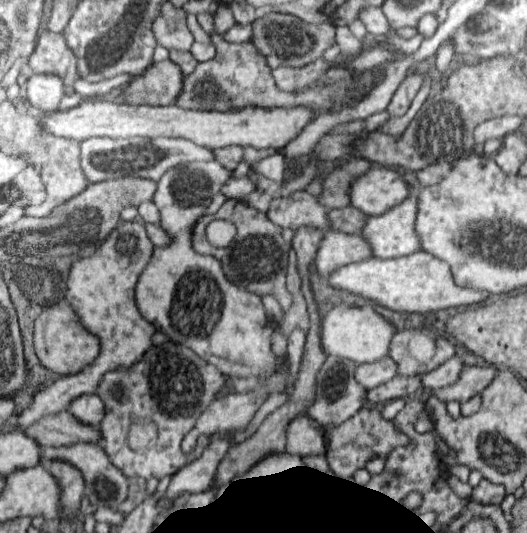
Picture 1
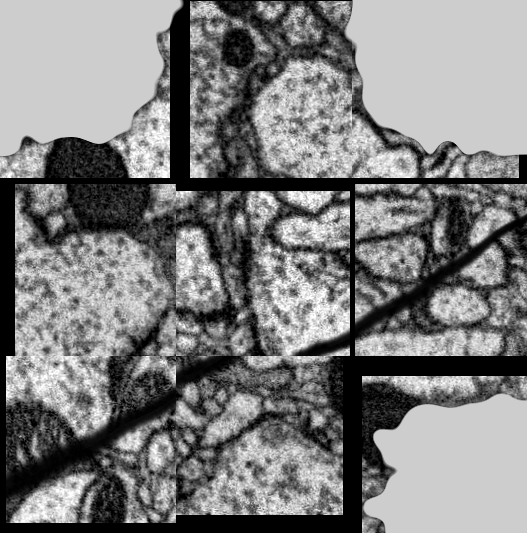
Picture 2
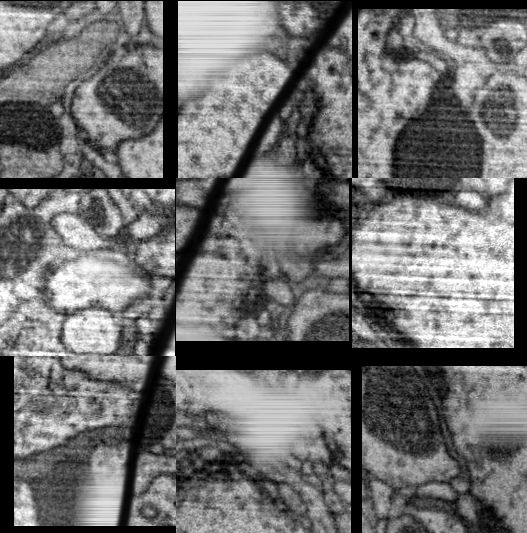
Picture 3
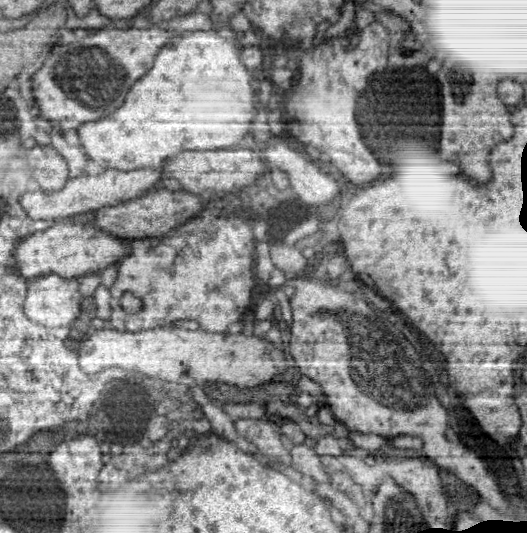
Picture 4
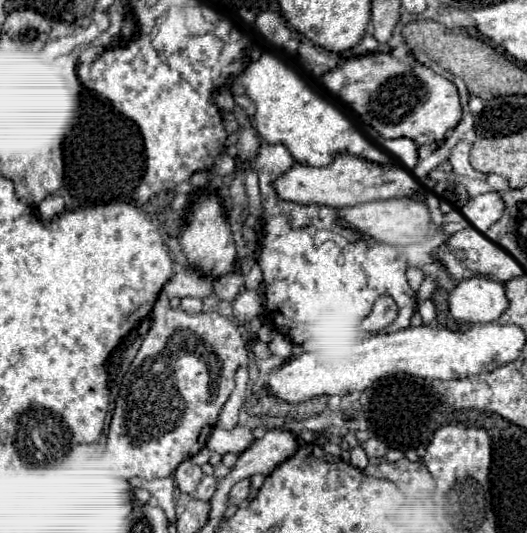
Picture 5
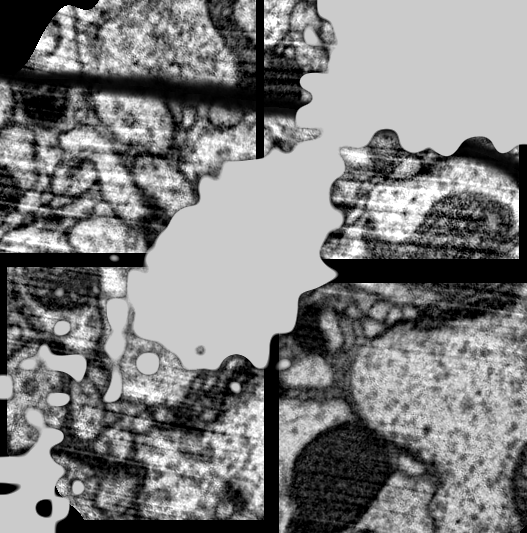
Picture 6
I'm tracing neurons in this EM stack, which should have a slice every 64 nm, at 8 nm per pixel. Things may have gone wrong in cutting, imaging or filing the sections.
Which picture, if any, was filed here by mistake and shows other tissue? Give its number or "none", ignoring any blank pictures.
1

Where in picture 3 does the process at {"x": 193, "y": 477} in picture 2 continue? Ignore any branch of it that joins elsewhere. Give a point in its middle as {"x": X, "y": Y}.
{"x": 291, "y": 501}

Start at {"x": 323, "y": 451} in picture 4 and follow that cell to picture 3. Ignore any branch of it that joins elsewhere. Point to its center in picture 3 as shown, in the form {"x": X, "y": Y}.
{"x": 346, "y": 491}

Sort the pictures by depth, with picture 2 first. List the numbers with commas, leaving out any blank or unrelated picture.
2, 5, 3, 6, 4

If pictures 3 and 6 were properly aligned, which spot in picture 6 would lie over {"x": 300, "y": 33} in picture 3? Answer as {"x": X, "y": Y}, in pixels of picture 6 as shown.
{"x": 122, "y": 436}

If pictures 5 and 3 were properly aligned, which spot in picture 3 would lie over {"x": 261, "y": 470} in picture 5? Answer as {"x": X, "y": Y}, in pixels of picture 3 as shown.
{"x": 276, "y": 485}

